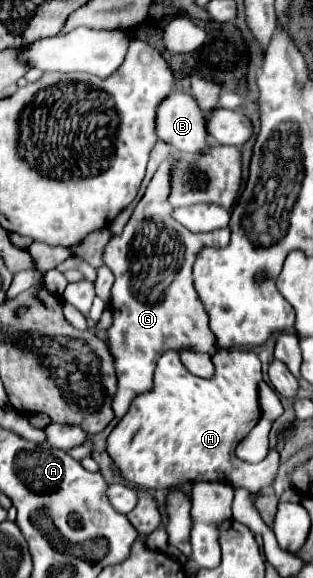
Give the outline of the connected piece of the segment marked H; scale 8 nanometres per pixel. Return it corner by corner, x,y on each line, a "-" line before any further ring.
249,349
220,350
211,356
215,367
213,379
203,379
189,373
179,361
177,351
167,351
157,361
155,369
155,387
149,393
137,395
131,401
127,415
115,425
107,437
107,453
121,469
123,477
131,483
137,483
147,489
171,489
185,487
199,481
227,483
233,489
247,489
251,495
257,495
261,489
275,483
279,471
279,451
271,449
267,459
257,465
243,463
235,459
235,445
257,425
261,411
257,403
257,383
261,381
261,361
257,353

